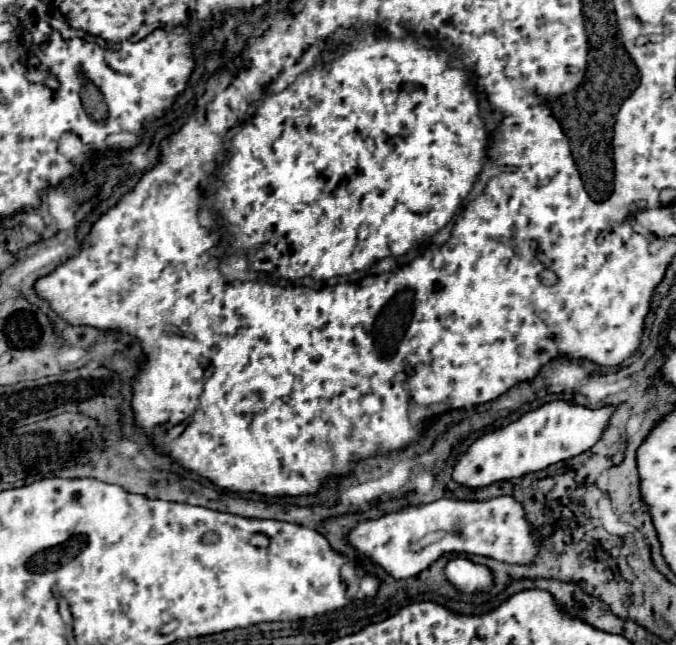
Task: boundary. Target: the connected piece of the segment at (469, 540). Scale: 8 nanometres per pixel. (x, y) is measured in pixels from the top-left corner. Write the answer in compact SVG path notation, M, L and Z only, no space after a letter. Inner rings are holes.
M514 497L490 501L438 499L428 505L406 507L374 521L362 521L348 541L354 549L382 565L394 579L418 575L444 553L484 555L504 563L528 565L540 551L534 527L526 519L526 509Z

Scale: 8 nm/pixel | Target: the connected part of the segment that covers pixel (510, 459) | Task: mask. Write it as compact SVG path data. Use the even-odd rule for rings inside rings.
M552 401L536 411L526 413L518 421L500 427L476 439L470 449L456 461L454 479L468 487L486 487L496 481L522 477L532 471L546 469L552 463L572 459L590 449L608 425L614 407L588 409L566 401Z

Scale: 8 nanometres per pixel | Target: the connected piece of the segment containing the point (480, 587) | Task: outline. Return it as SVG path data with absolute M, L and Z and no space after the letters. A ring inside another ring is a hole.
M454 557L444 565L444 577L460 591L476 593L488 591L494 585L492 573L486 565L474 563L468 557Z

